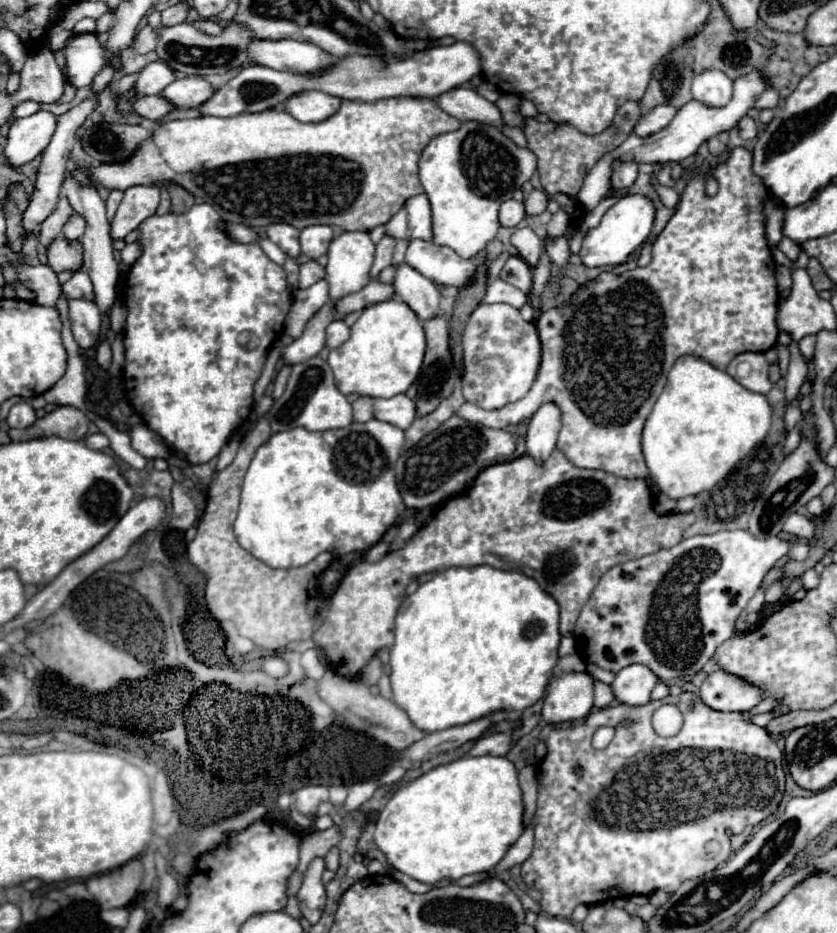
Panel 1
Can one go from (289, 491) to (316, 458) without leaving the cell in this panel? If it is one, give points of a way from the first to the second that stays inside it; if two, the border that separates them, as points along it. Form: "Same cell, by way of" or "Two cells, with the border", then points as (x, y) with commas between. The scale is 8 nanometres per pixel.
Same cell, by way of (310, 464), (316, 459)

